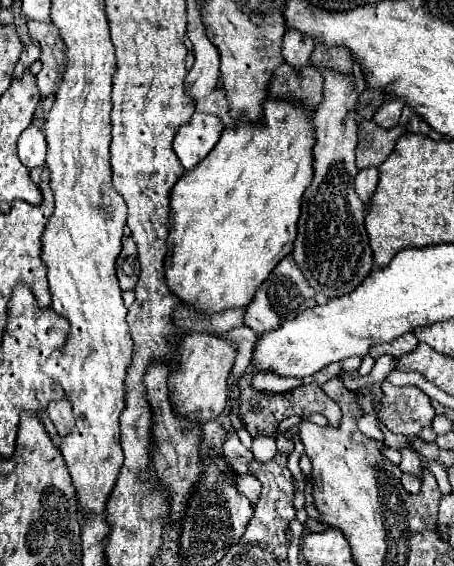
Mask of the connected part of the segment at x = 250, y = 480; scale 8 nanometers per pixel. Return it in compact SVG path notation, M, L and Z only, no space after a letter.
M239 475L239 479L237 479L237 489L239 489L247 499L251 499L253 505L257 503L257 497L261 495L261 483L259 483L253 475Z

